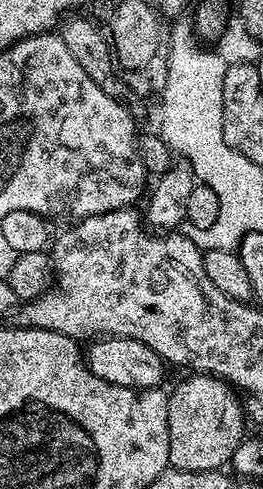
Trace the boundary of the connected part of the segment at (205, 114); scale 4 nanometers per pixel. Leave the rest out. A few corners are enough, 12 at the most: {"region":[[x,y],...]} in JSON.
{"region":[[175,26],[158,133],[214,191],[244,173],[222,135],[229,62]]}

